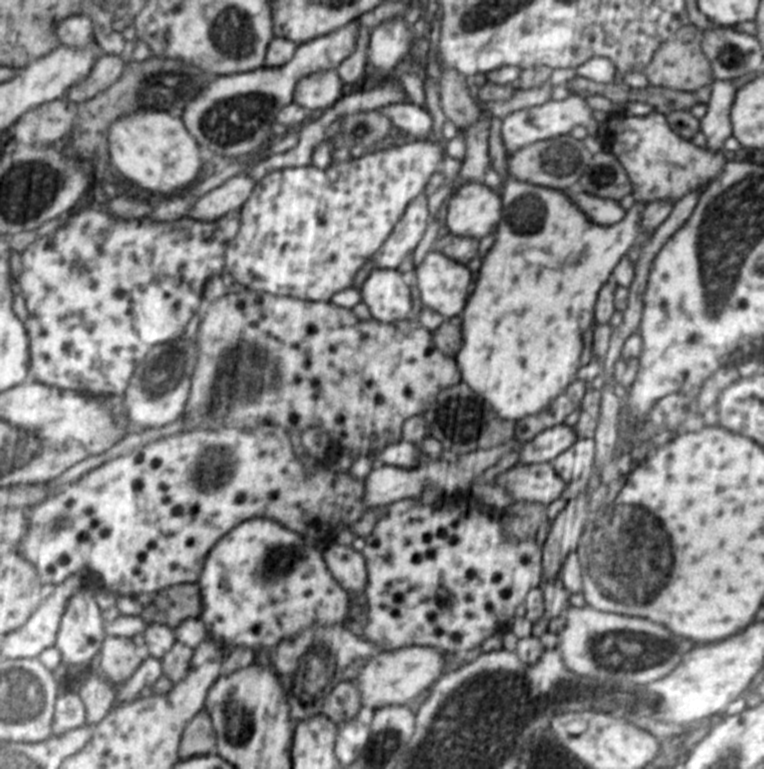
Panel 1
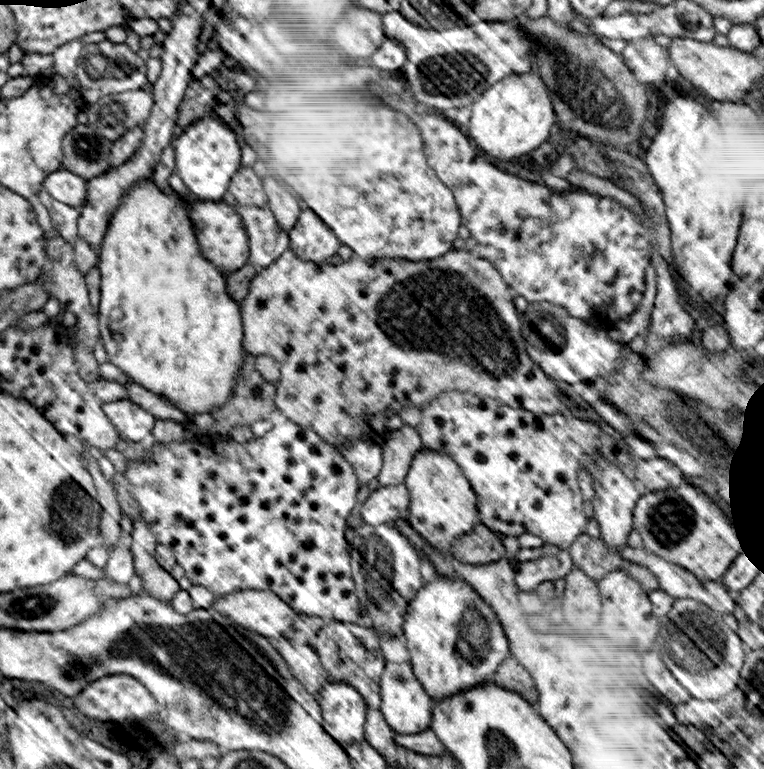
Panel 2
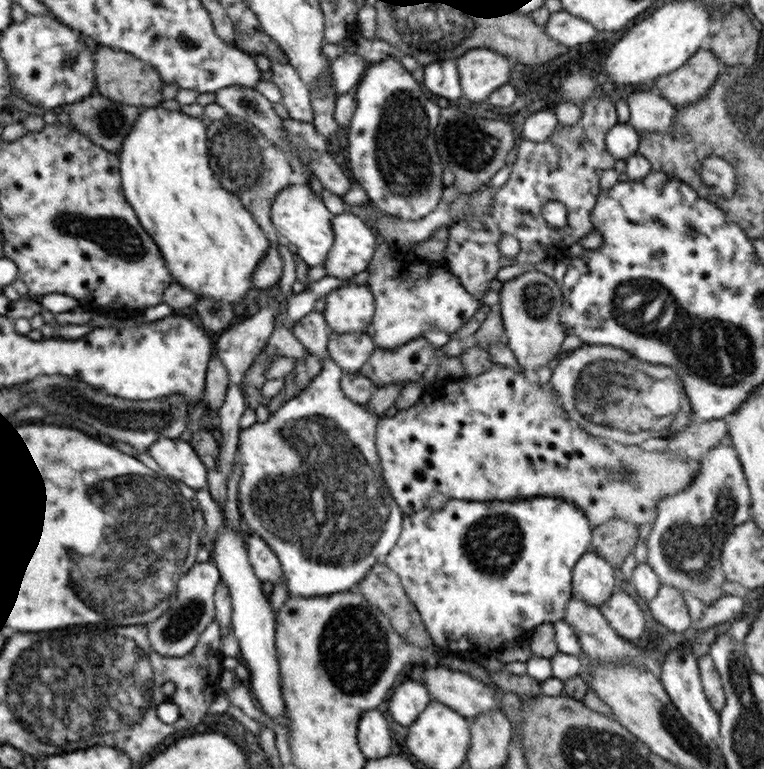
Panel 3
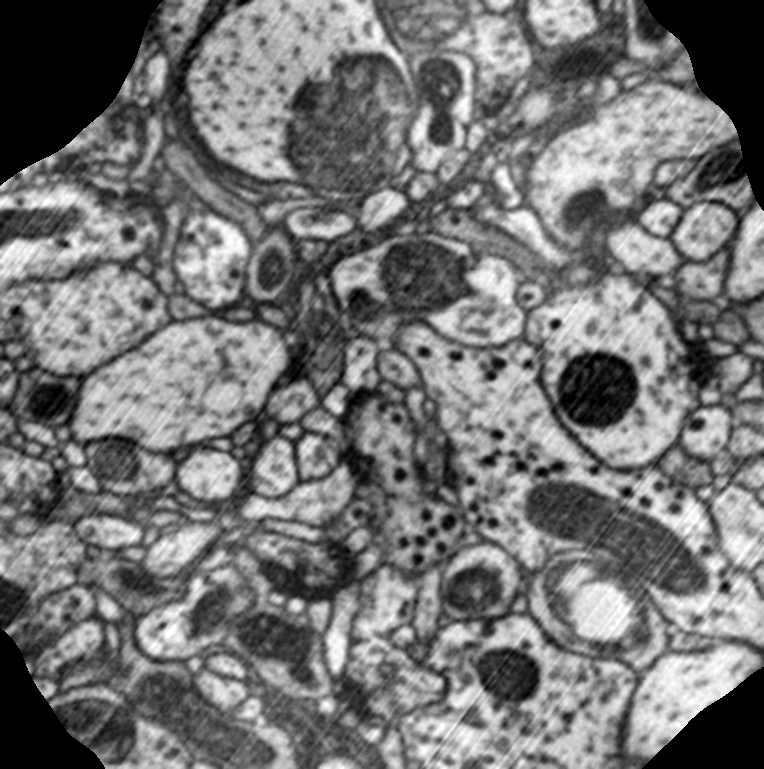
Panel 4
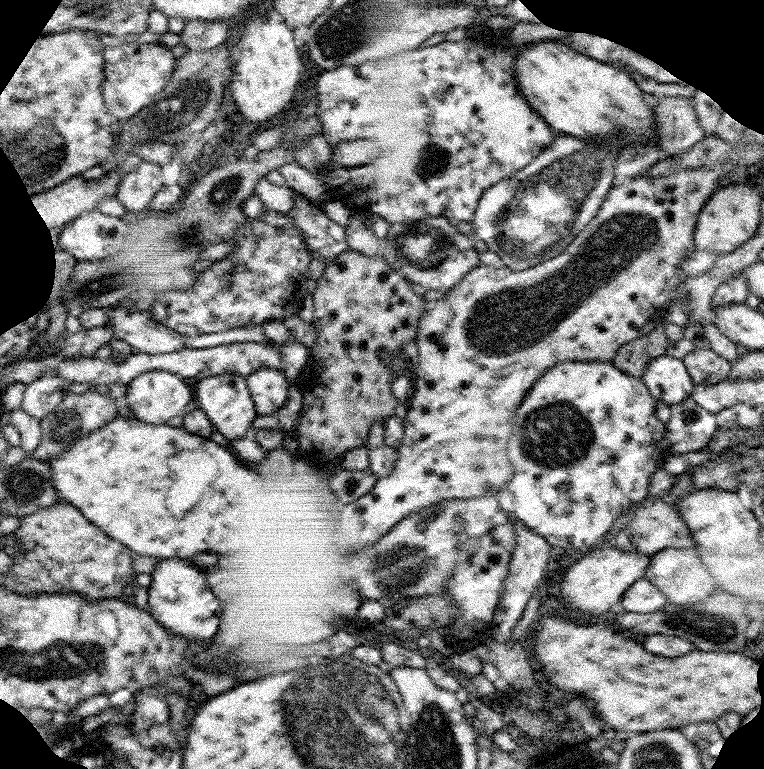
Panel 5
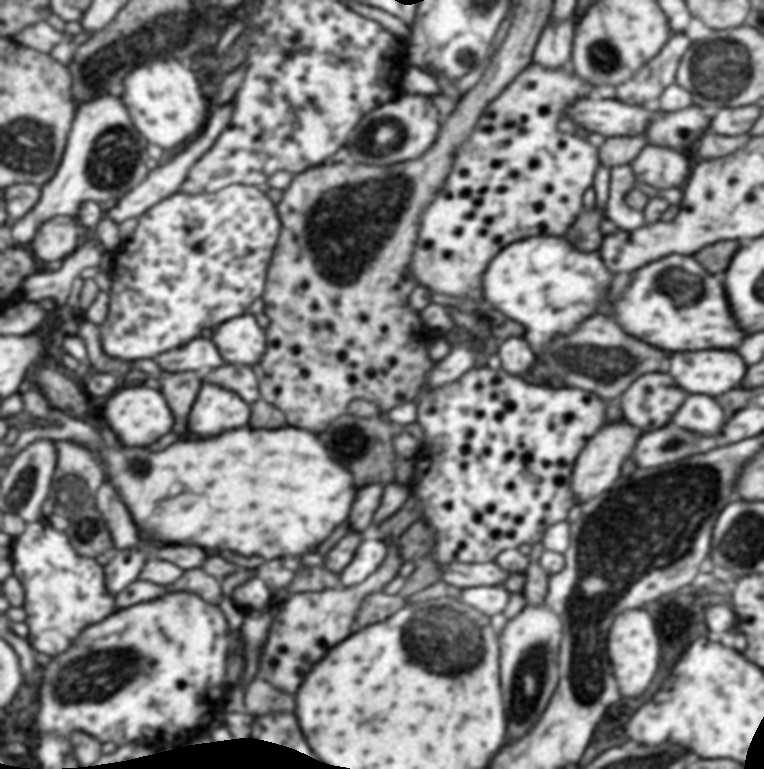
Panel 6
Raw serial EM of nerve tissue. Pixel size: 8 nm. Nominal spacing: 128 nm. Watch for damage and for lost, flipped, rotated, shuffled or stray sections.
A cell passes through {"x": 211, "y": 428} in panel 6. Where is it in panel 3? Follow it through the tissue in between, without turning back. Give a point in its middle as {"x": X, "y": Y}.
{"x": 354, "y": 245}

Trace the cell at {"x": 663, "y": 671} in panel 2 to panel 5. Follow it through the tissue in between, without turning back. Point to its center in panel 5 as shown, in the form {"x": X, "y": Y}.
{"x": 761, "y": 364}

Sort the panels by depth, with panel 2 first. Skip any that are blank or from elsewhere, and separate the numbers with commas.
2, 6, 1, 5, 4, 3

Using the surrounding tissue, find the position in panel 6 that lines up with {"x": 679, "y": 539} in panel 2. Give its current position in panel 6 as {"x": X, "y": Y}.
{"x": 625, "y": 58}

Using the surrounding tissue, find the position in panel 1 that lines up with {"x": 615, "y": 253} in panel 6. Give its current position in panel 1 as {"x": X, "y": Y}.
{"x": 212, "y": 637}

